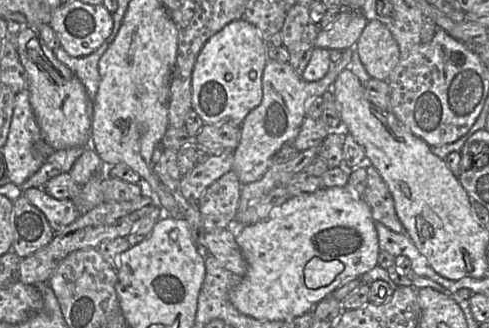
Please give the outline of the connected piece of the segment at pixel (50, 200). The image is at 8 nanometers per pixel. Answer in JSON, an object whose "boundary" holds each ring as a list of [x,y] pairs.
{"boundary":[[[29,188],[23,192],[23,195],[44,213],[55,233],[61,232],[80,216],[72,200],[53,198],[44,188]]]}

